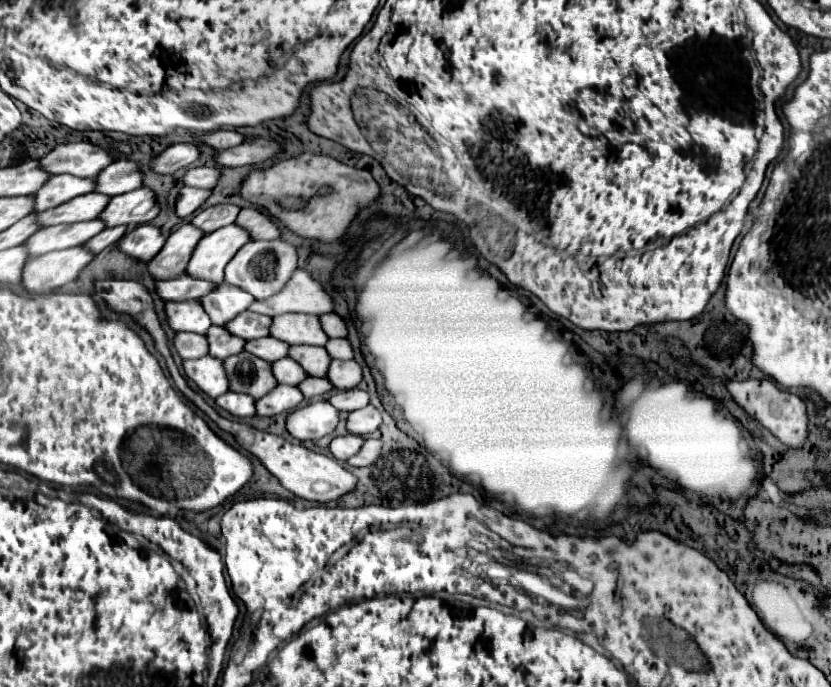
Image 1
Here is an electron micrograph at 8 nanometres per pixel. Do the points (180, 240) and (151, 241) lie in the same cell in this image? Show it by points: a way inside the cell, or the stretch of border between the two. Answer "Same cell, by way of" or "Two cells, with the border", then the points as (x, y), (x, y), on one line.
Two cells, with the border (147, 263), (147, 261), (153, 260), (160, 253), (160, 250), (162, 250), (163, 245), (166, 244), (167, 236)

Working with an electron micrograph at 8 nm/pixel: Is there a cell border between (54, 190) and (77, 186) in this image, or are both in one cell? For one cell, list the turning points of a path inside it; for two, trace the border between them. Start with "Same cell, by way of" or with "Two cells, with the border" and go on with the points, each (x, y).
Same cell, by way of (56, 192)

